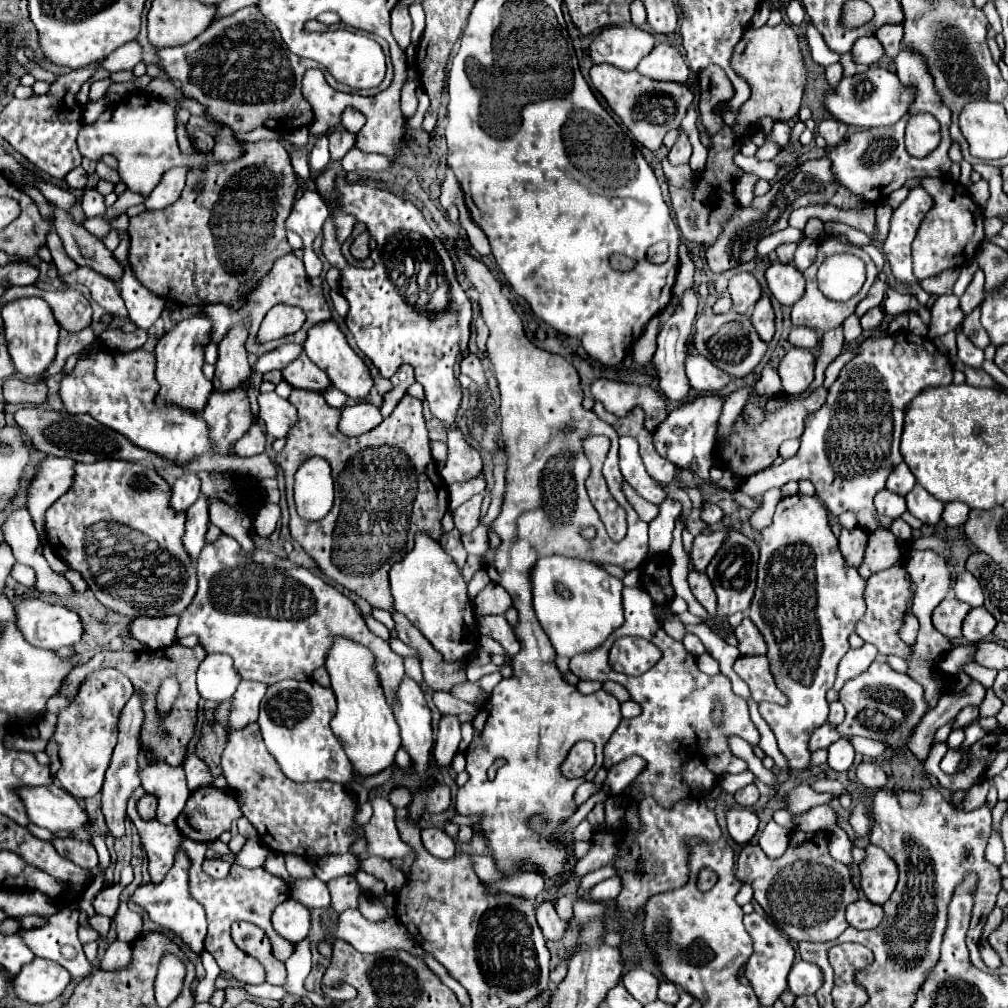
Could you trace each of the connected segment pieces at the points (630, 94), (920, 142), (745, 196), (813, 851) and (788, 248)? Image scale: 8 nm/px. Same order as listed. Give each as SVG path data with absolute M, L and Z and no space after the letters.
M607 63L591 67L591 83L605 97L609 107L621 117L621 121L629 127L635 139L649 151L657 151L663 147L665 133L681 125L687 107L693 103L693 91L687 85L675 81L653 81L637 71L621 71Z
M915 113L907 121L907 131L905 131L905 147L907 151L915 157L925 157L929 155L931 149L939 145L941 133L939 133L939 123L933 115L929 113Z
M743 173L741 177L737 177L737 181L735 181L735 197L737 197L739 205L751 205L755 181L759 181L759 177L753 175L753 173Z
M793 829L789 837L789 849L783 857L777 859L765 857L763 849L757 843L745 845L737 859L735 877L741 883L749 883L753 887L753 899L763 907L767 917L773 919L775 925L779 925L779 929L793 941L831 941L839 937L849 927L845 921L847 905L859 899L859 893L851 883L849 867L841 865L829 855L829 835L825 831L805 833L801 829Z
M787 243L787 245L781 245L777 247L777 255L779 255L779 261L789 265L793 263L793 255L795 255L795 249L797 249L797 243Z

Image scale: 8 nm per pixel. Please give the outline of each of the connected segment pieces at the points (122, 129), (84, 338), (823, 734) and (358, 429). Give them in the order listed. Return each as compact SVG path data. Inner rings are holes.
M135 93L127 95L119 103L111 103L95 123L85 125L77 137L77 145L81 155L91 161L101 161L105 155L115 157L121 181L129 191L143 197L149 197L149 193L159 185L163 173L173 167L205 171L209 165L205 153L181 153L175 137L173 107L165 99L141 97Z
M89 327L83 329L83 331L79 331L79 333L75 333L75 335L61 335L59 345L57 345L57 357L55 357L55 361L51 363L49 373L47 373L45 377L59 373L59 371L63 369L63 365L65 365L65 361L67 361L69 355L79 353L81 349L85 349L85 347L87 347L89 343L93 343L93 341L95 341L95 335L93 335L93 331L91 331Z
M825 723L825 725L821 725L821 727L811 735L811 739L809 739L809 751L815 753L817 749L827 749L831 743L835 743L835 741L841 739L841 737L843 737L843 735L839 735L833 725Z
M355 403L347 405L341 411L341 421L339 421L339 431L343 435L363 435L371 429L375 429L383 421L381 411L371 405L371 403Z

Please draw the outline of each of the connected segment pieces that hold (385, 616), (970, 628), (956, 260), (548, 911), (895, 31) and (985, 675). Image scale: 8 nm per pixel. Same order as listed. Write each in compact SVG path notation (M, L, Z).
M373 609L373 617L383 623L389 631L395 631L395 621L393 621L393 615L389 611L383 611L383 609Z
M975 607L967 613L963 621L963 637L969 643L979 643L995 629L995 625L997 625L995 617L989 615L985 607Z
M933 177L921 179L921 187L933 197L933 207L921 221L921 227L913 241L913 273L917 273L917 281L967 263L969 259L973 259L979 243L983 241L983 211L969 197L967 187L949 179Z
M549 901L537 905L537 921L539 921L541 933L545 935L547 941L561 941L561 937L567 931L567 925L569 925L567 921L559 919L553 903L549 903Z
M883 25L877 29L875 37L881 41L885 47L885 55L895 59L897 53L901 51L901 39L903 39L903 25Z
M976 662L969 663L963 667L963 672L971 678L979 681L986 689L992 687L997 676L995 669L985 668Z

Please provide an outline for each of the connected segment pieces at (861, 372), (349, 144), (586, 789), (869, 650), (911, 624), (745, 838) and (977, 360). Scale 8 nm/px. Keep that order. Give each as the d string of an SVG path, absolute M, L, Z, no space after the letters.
M905 331L883 339L861 341L859 355L843 367L829 389L825 405L805 419L799 451L781 465L749 477L741 485L741 491L757 497L771 487L783 487L791 479L809 479L829 513L841 515L851 511L865 531L873 533L881 529L875 517L873 497L885 487L889 473L903 461L899 439L905 407L925 389L949 385L951 377L953 369L949 359L927 337Z
M331 131L329 133L329 153L331 153L331 163L339 163L349 149L355 147L355 135L349 131Z
M593 781L579 785L579 787L577 787L577 791L575 791L575 801L577 801L577 805L585 803L585 801L595 793L595 791L597 791L597 785L595 785Z
M865 643L861 649L849 649L847 655L839 663L835 687L841 689L845 685L845 681L849 681L849 679L857 677L859 673L863 673L873 663L875 657L877 657L877 649L869 643Z
M905 613L905 623L901 625L901 633L899 633L899 637L901 637L907 645L911 645L911 643L915 641L915 637L917 637L917 629L919 629L919 621L917 621L917 617Z
M729 809L727 817L729 817L729 835L733 837L733 841L739 845L749 843L757 833L757 825L759 825L755 813L743 809Z
M963 333L957 335L957 357L967 367L975 367L975 369L979 369L983 365L983 361L985 361L983 351L977 349Z

